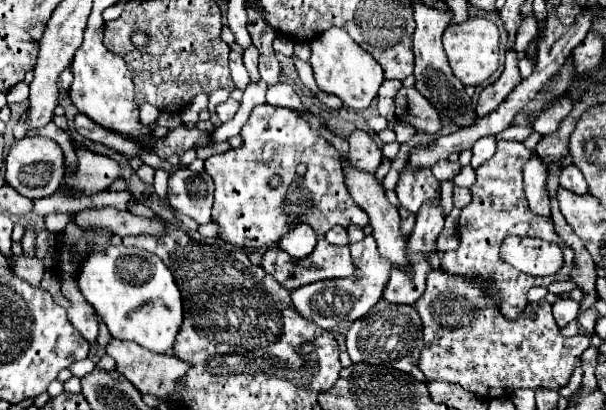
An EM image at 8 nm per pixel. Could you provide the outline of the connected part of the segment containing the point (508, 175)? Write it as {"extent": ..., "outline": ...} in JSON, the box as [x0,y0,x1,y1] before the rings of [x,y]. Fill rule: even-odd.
{"extent":[442,142,576,320],"outline":[[[498,142],[496,154],[476,168],[476,182],[472,184],[472,202],[470,206],[462,208],[458,234],[460,246],[452,252],[444,252],[442,256],[442,272],[462,276],[470,282],[482,278],[486,294],[494,300],[494,306],[506,316],[508,320],[516,320],[526,304],[528,304],[528,290],[534,286],[548,288],[556,280],[570,280],[570,274],[576,266],[574,250],[562,242],[562,238],[554,230],[554,222],[550,216],[538,216],[530,210],[522,190],[522,166],[530,158],[530,150],[526,150],[520,142]],[[506,236],[530,236],[542,238],[548,242],[556,242],[564,252],[564,266],[558,274],[546,278],[532,278],[528,274],[518,272],[508,262],[500,258],[500,244]]]}

